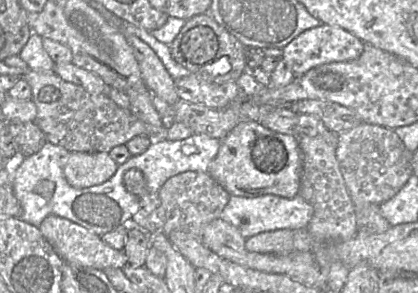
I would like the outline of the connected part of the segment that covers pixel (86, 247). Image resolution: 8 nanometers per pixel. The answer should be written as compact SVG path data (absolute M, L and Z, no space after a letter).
M47 216L38 227L43 237L49 242L60 258L66 263L91 267L104 271L106 268L124 268L127 257L123 250L116 250L106 244L100 236L65 218Z

